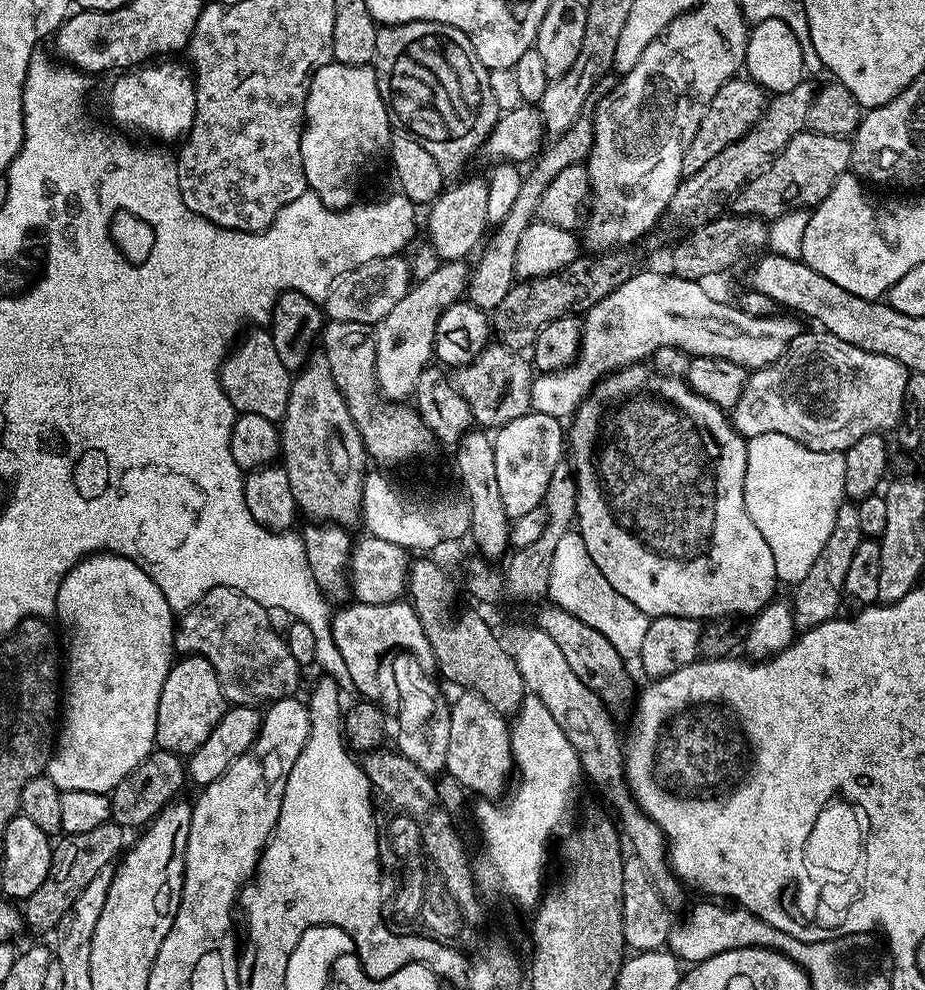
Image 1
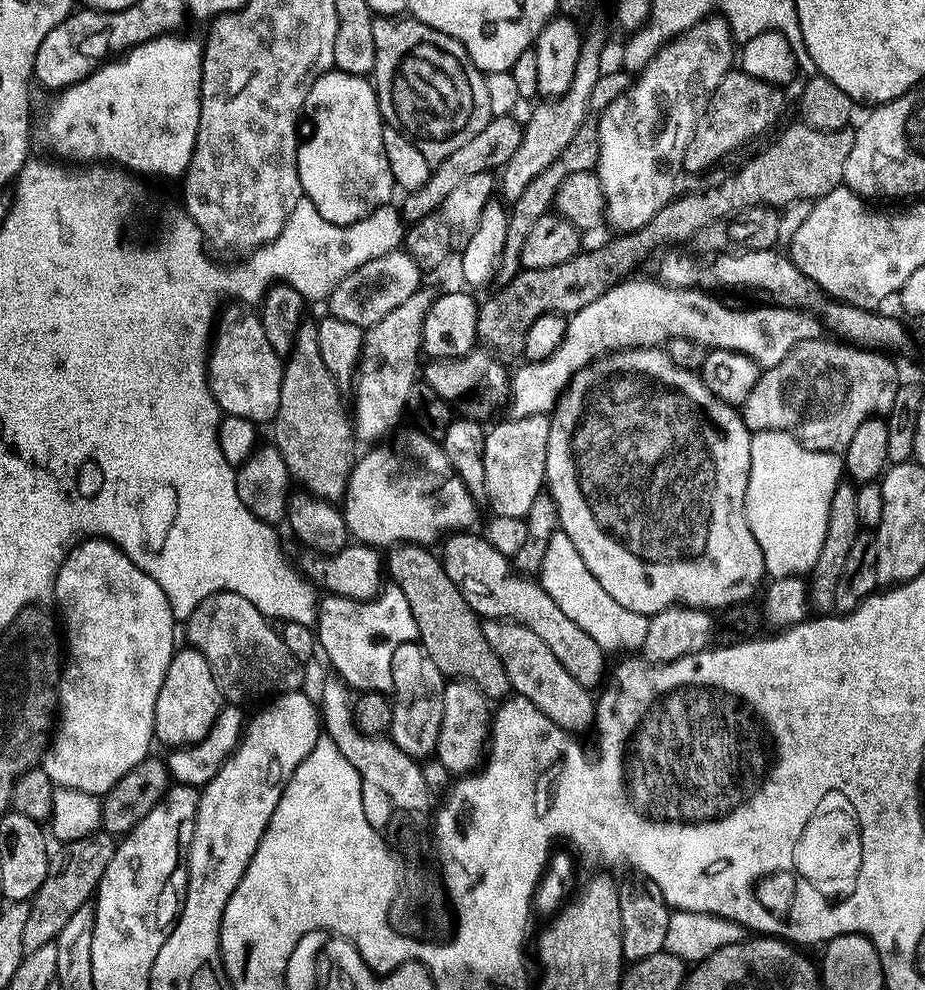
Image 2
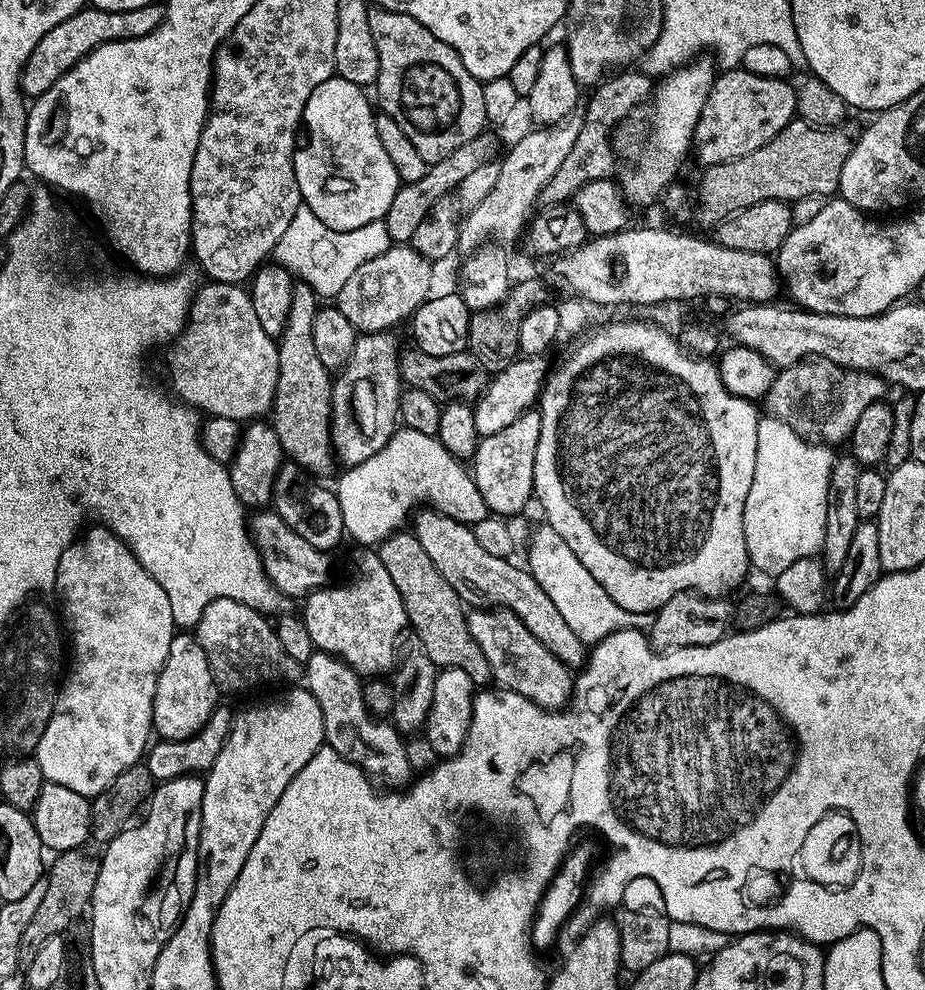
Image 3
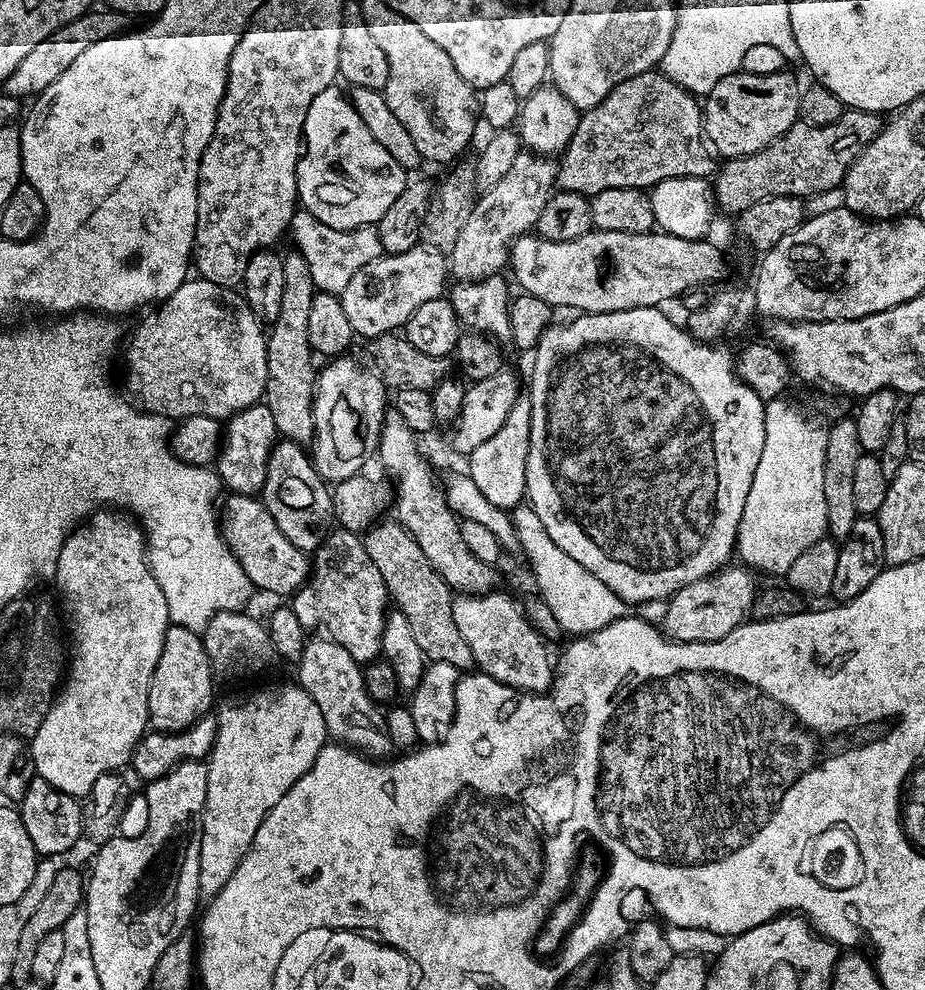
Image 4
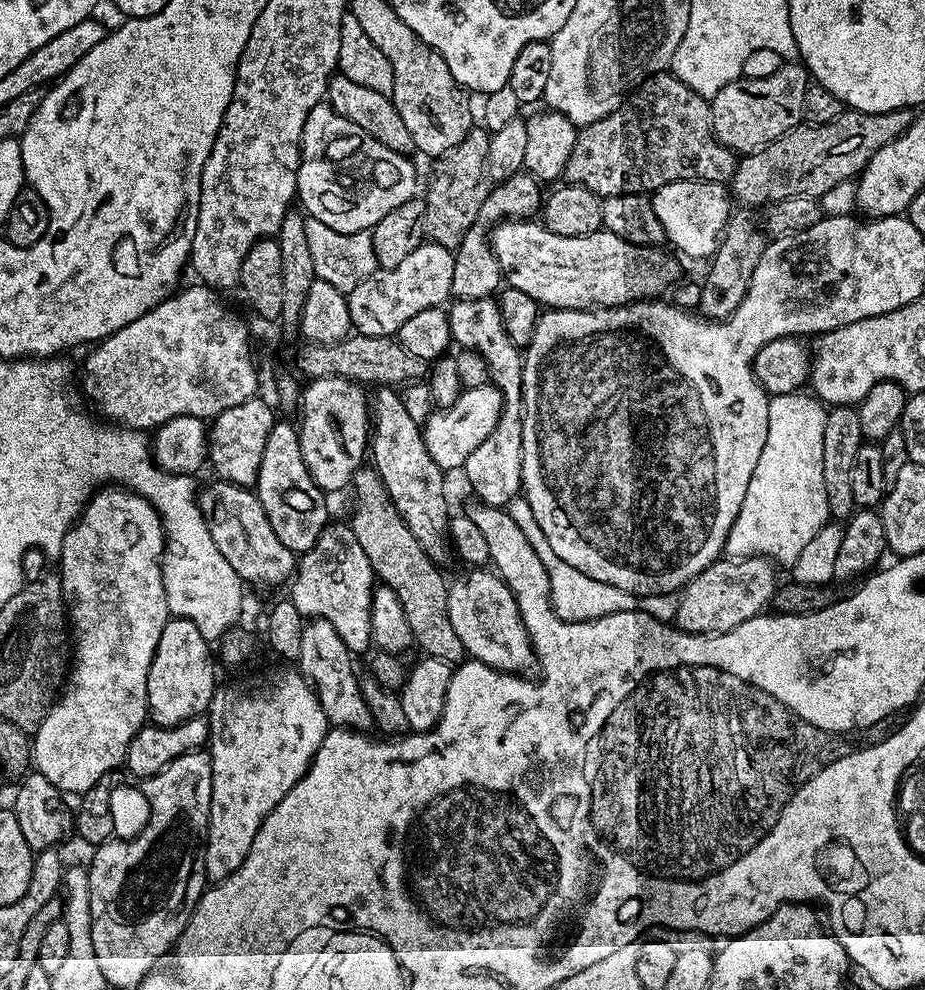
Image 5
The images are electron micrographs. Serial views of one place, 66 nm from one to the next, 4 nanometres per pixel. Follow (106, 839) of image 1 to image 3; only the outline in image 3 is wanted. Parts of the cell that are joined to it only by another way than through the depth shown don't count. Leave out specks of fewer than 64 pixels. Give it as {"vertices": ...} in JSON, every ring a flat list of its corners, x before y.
{"vertices":[[76,849,59,853,47,869,45,880,47,882,45,897,37,907,33,918,26,924,22,932,22,941,19,946,19,969,24,971,34,962,38,954,38,947,42,946,46,939,63,935,80,915,89,911,94,894,94,882,98,882,98,870,100,861,94,855,87,856,87,851]]}

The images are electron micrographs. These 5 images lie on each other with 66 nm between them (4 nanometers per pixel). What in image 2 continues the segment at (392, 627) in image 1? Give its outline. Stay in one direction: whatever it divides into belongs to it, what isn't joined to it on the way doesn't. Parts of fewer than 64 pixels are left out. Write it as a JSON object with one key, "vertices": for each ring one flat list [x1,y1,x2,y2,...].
{"vertices":[[387,583,372,600,336,595,323,598,317,605,314,624,319,647,334,666,335,673,355,691,391,693,394,651,410,640,419,639,410,602,401,588,397,584]]}

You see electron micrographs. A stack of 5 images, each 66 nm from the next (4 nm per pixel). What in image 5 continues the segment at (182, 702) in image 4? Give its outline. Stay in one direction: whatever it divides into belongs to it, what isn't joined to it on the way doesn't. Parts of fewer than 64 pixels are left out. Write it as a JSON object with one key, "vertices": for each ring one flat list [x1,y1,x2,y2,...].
{"vertices":[[169,619,162,630,162,638,158,638,158,646,154,650,154,658,150,662,150,674,146,678,146,694,148,695,148,720,159,728,178,726,190,718,207,713,208,702,216,692,218,681,216,672,208,665,208,648,210,641,198,634,198,626,188,620]]}

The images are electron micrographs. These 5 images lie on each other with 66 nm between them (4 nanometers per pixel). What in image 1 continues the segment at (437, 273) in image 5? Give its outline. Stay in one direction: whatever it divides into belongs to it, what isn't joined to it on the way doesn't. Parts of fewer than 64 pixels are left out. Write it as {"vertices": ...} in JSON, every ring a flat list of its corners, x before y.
{"vertices":[[403,255,378,258,374,262,366,262,346,274,334,278,334,286,330,286,328,297,322,301,322,308,329,321,349,320,375,326,380,323,382,318,386,318,386,314,390,314,390,310,394,310,394,306,398,306,398,302,402,302,402,298,406,298,413,283,412,275,408,269,408,261]]}

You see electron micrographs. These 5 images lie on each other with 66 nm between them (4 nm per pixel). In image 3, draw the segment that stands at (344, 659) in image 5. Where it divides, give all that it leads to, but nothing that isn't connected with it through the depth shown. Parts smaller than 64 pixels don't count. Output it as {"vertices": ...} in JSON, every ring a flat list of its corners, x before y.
{"vertices":[[313,651,308,663,303,665,302,680,308,692,318,702,318,710,322,710,322,726,327,747,333,748,340,757,356,764,369,777,381,780,381,785,400,790,411,785,414,770,410,766,410,758,406,758,405,739,397,732,396,725,379,716,372,716,366,710,366,702,362,702,362,680,354,669,339,656,324,651]]}

